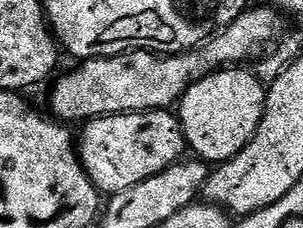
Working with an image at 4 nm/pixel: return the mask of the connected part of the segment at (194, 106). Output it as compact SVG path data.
M228 67L192 83L177 105L190 152L207 163L222 163L235 157L253 139L265 111L267 91L254 72Z

